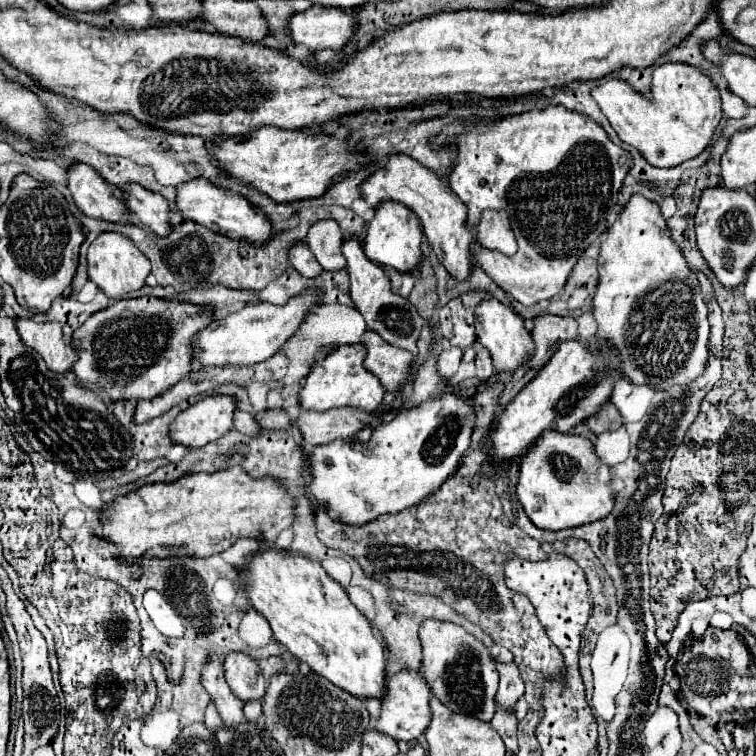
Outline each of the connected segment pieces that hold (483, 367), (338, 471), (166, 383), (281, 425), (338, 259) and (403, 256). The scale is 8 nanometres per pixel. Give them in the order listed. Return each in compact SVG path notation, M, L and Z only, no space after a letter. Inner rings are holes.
M478 348L478 354L474 358L474 364L476 364L476 376L482 380L482 382L488 382L494 378L496 370L492 366L492 360L490 360L490 352L486 348Z
M446 392L434 396L420 406L406 408L396 414L390 422L380 422L374 428L370 442L332 442L328 446L318 446L310 452L308 462L312 470L312 484L310 484L310 500L326 506L332 518L342 520L346 524L366 524L382 514L394 514L406 508L412 508L434 494L444 480L456 472L460 458L470 448L470 436L474 432L476 412L470 404L470 396L460 396L458 392Z
M142 296L142 298L128 298L118 300L116 304L94 312L72 336L72 346L78 352L78 362L74 364L74 374L82 384L98 384L102 392L108 394L112 402L118 398L124 400L152 400L162 392L176 386L192 372L194 362L194 346L192 338L204 330L210 322L214 322L214 314L210 310L202 312L202 306L192 302L180 300L166 300L156 296Z
M270 410L260 414L260 416L256 416L256 420L258 420L258 424L262 428L268 428L268 430L288 430L292 426L288 414L274 414Z
M320 220L310 226L304 242L324 270L342 270L346 260L342 256L342 230L334 220Z
M386 200L374 212L374 218L366 226L366 238L362 242L362 250L368 260L384 266L392 266L400 272L412 272L420 262L420 242L422 242L422 228L412 210L406 206Z

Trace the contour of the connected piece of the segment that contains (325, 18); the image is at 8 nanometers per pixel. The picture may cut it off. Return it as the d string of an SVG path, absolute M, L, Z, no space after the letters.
M312 6L288 18L288 36L316 54L324 48L340 50L352 36L354 26L356 18L346 10Z

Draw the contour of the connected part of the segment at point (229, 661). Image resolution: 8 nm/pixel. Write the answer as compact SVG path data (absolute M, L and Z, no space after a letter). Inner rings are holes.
M234 652L224 660L224 676L236 698L244 704L264 698L266 680L258 668L258 662L242 652Z

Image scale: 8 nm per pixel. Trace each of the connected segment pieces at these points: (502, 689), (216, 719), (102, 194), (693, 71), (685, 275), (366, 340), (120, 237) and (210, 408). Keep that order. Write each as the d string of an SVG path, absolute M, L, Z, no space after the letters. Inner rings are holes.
M498 664L500 674L500 686L496 692L496 708L504 708L506 712L514 712L516 702L524 694L524 682L518 674L518 668L514 664Z
M210 703L206 709L205 726L210 730L211 734L215 734L216 730L222 726L222 720L213 703Z
M84 162L70 164L66 168L66 188L70 190L76 206L86 216L126 224L126 208L118 188L106 184L92 166Z
M682 62L656 66L652 72L650 94L634 90L624 80L608 80L592 90L592 98L598 102L616 134L638 148L654 166L676 166L698 156L710 142L722 118L718 86L700 68Z
M632 194L616 222L608 228L608 238L602 242L598 260L600 284L592 300L592 312L598 322L598 346L612 344L622 358L626 380L668 390L674 384L688 384L708 360L708 308L700 298L698 280L690 276L686 258L672 238L672 232L660 212L660 206L640 194Z
M374 330L364 332L362 346L366 348L364 368L376 374L388 392L398 392L402 384L412 380L408 374L412 362L410 352L382 342L382 338L378 338Z
M102 232L88 248L88 278L108 298L124 298L128 292L142 288L148 274L150 274L148 258L124 234Z
M208 396L178 414L178 418L170 424L170 434L178 444L200 448L234 428L236 408L234 396Z

